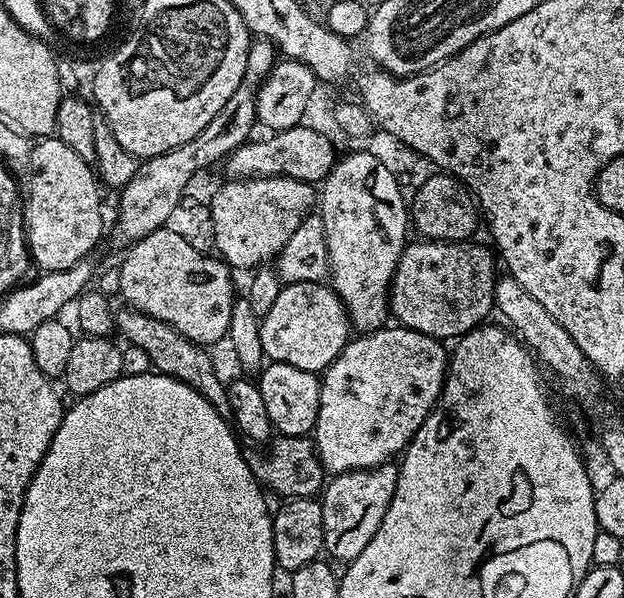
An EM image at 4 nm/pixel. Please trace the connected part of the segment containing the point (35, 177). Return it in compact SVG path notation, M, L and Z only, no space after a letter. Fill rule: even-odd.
M43 138L38 141L30 149L29 165L35 173L31 176L31 193L27 192L25 196L25 219L26 219L26 244L30 249L30 259L40 264L43 272L67 272L69 266L73 266L77 262L88 259L92 254L91 251L99 244L99 239L103 236L103 208L99 205L99 188L100 181L97 179L96 173L93 171L92 165L88 161L82 160L77 154L73 154L73 150L69 150L69 146L65 146L65 142L61 142L57 138Z

